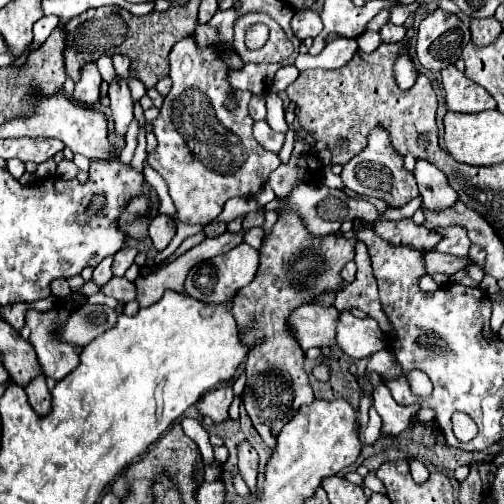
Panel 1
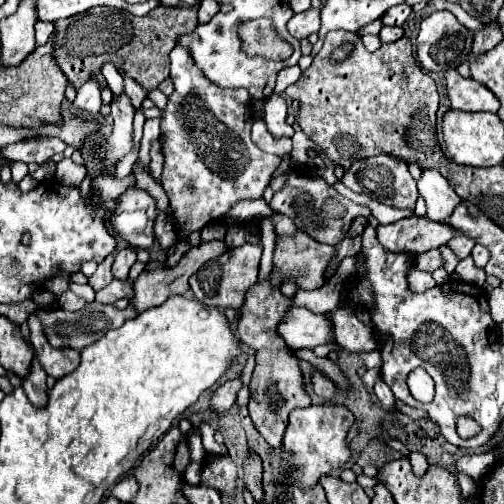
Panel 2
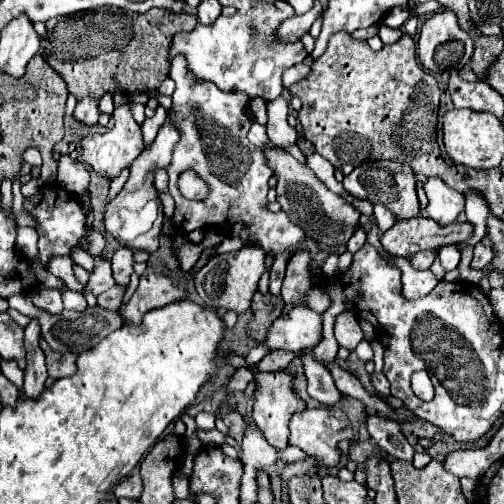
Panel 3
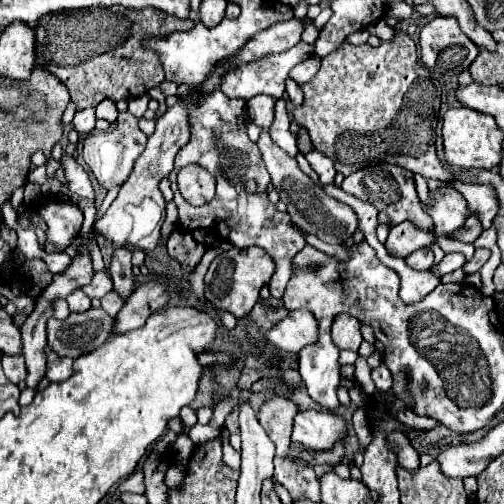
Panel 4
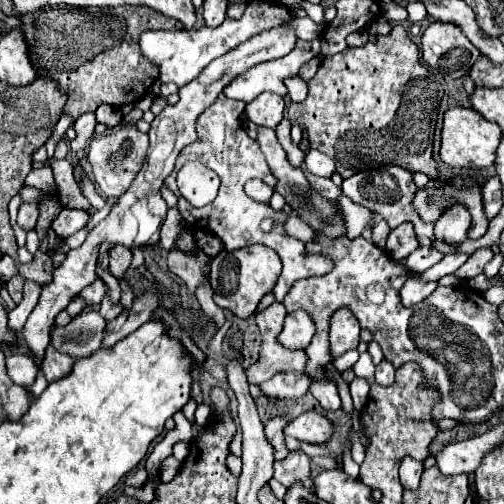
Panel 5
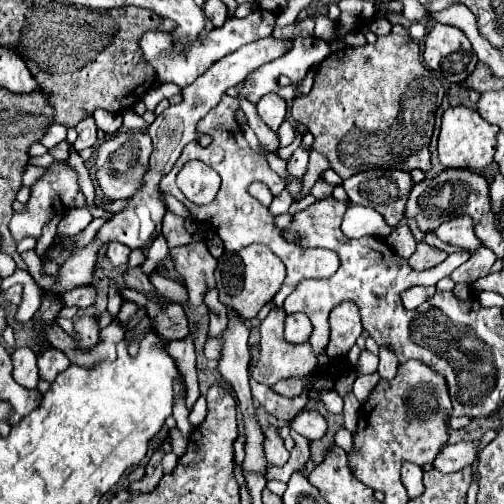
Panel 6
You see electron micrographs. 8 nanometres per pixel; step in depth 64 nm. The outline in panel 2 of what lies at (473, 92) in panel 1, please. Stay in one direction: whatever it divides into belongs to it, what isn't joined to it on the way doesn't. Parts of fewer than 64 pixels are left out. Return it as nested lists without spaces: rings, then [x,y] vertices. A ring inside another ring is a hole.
[[[448,68],[444,76],[446,76],[446,92],[454,110],[466,110],[466,112],[484,110],[494,114],[500,110],[500,102],[496,100],[496,94],[484,88],[484,84],[462,78],[456,72],[456,68]]]

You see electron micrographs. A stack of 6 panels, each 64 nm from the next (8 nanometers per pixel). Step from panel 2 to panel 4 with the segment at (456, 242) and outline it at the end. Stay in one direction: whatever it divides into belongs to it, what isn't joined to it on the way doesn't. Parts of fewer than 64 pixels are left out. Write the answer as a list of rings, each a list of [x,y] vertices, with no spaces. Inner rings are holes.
[[[426,180],[430,190],[442,187],[452,187],[458,190],[468,204],[470,212],[476,212],[482,218],[483,231],[492,226],[494,216],[498,214],[498,196],[492,184],[464,184],[464,182],[443,182],[440,180]]]

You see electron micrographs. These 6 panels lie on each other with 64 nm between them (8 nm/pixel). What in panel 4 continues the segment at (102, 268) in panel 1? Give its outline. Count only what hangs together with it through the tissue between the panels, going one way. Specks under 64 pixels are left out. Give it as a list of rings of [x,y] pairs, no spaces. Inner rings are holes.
[[[96,272],[94,278],[92,278],[92,284],[88,284],[88,286],[82,288],[82,292],[84,292],[88,298],[102,298],[102,296],[106,296],[110,290],[112,290],[112,280],[110,280],[106,274],[102,274],[102,272]]]

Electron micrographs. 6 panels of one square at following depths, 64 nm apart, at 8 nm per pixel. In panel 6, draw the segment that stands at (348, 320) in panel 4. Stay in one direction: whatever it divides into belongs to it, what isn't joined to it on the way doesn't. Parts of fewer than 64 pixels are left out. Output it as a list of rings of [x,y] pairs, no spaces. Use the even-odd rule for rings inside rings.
[[[350,300],[340,302],[334,310],[330,312],[330,336],[328,342],[328,357],[335,360],[344,356],[354,344],[356,338],[362,332],[362,324],[360,324],[360,310],[356,308],[356,304],[352,304]]]

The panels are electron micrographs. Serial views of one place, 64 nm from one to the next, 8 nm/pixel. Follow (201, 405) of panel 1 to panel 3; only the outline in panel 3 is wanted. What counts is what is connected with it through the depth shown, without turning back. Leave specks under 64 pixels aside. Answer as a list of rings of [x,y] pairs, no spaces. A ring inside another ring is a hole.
[[[236,370],[236,374],[232,376],[232,380],[228,382],[226,390],[234,390],[234,392],[244,392],[246,386],[254,380],[254,372],[252,370]]]

